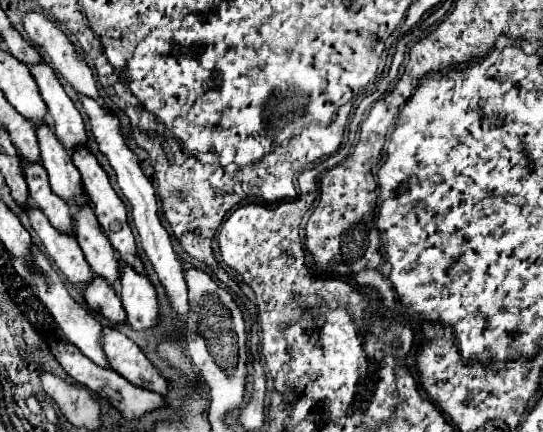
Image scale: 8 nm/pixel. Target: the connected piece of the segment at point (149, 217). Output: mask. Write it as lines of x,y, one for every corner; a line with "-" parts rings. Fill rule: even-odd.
80,95
82,103
84,103
84,109
90,117
90,123
92,123
92,133
96,137
96,143
100,147
100,151
108,157
114,173
116,173
116,181
124,193
124,197
130,201
132,205
132,219
134,219
134,225
138,229
138,235
140,235
140,243
142,243
142,249
146,253
146,257
150,259
150,263
154,265
154,271
158,273
168,297
170,297
170,303
174,307
174,311
180,315
180,325
184,325
186,321
186,315
188,315
188,289
186,289
186,281
184,281
184,275
182,275
182,265
172,249
172,241
170,241
170,235
168,231
162,227
160,223
160,217
158,217
158,197
156,197
156,191
152,187
152,183
148,181
148,177
142,173
140,165
138,165
138,157
128,149
122,133
120,133
120,123
116,119
114,113
110,113
108,109
102,109
94,99
88,99
86,95

